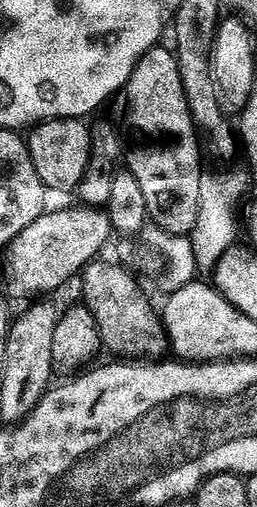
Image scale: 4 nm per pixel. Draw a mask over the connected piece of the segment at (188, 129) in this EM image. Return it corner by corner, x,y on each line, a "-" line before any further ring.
157,46
144,53
126,85
128,113
124,116
124,128
128,131
129,142
132,143
132,149
129,152
127,149
126,152
126,168
134,174
134,178
138,178
138,186
142,194
146,194
149,221
166,235
191,237
202,209
202,197
199,194
202,165
200,166
200,148
196,145
198,130
188,112
180,64
176,61
175,51
171,47
164,47

